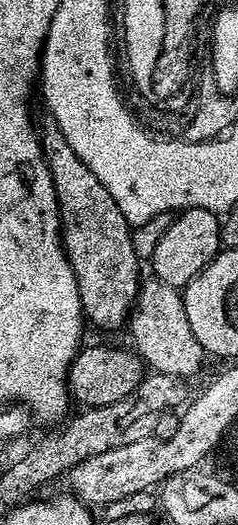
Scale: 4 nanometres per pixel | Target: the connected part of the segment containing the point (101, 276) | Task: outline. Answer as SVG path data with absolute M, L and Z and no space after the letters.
M50 120L44 122L44 126L41 126L43 156L47 159L47 166L51 169L51 175L55 181L63 248L67 251L67 258L75 273L79 299L83 305L86 321L90 325L92 322L93 325L100 326L103 330L115 330L122 322L124 325L130 319L141 285L141 277L139 278L141 261L137 252L134 251L132 227L127 225L121 208L117 208L117 204L113 200L113 196L109 196L105 184L101 184L101 180L97 180L97 176L93 176L91 169L79 159L77 152L73 152L73 148L69 148L58 124Z

